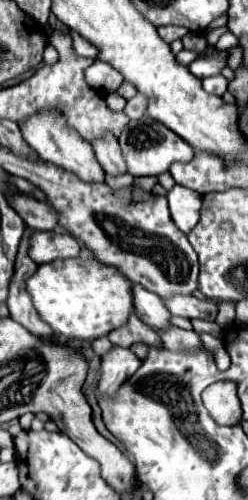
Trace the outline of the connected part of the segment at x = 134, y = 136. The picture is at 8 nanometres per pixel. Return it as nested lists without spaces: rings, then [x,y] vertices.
[[[143,115],[139,121],[131,121],[123,133],[119,135],[119,145],[123,151],[123,157],[127,161],[127,169],[133,177],[145,177],[145,175],[161,175],[169,171],[173,163],[189,163],[195,155],[193,147],[189,147],[177,133],[169,131],[165,125],[157,123],[155,119],[149,119]]]

